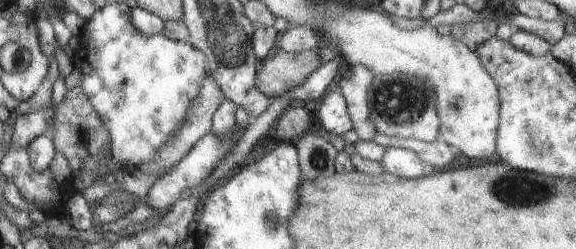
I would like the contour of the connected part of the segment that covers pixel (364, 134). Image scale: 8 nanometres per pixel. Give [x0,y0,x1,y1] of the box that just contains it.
[336,66,374,141]

